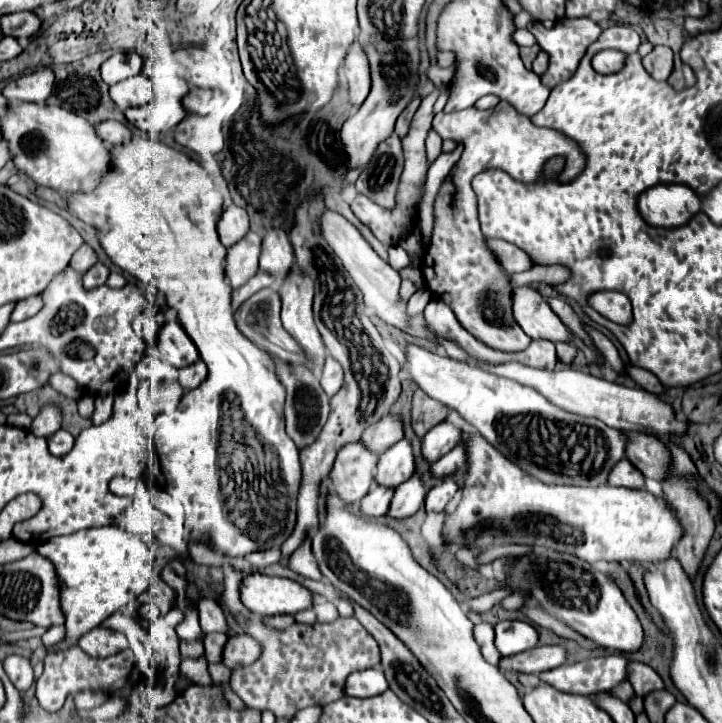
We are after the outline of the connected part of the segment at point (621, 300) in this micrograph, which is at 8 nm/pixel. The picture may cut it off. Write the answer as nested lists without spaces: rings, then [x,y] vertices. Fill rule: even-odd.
[[[596,292],[590,296],[590,306],[612,322],[628,324],[632,320],[630,300],[620,292]]]

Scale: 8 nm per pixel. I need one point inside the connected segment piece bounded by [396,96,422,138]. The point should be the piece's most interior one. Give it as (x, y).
(403, 123)

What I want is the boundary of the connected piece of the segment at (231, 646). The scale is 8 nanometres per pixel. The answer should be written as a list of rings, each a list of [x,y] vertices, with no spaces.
[[[230,636],[224,652],[222,652],[222,664],[228,666],[230,670],[238,668],[238,666],[248,666],[252,664],[252,660],[256,660],[256,656],[260,656],[260,644],[256,644],[256,640],[252,640],[250,636]]]

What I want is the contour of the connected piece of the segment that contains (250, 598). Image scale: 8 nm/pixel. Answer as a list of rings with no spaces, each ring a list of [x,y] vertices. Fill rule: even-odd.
[[[246,576],[240,582],[240,600],[250,612],[260,616],[294,614],[312,606],[312,592],[290,578]]]

